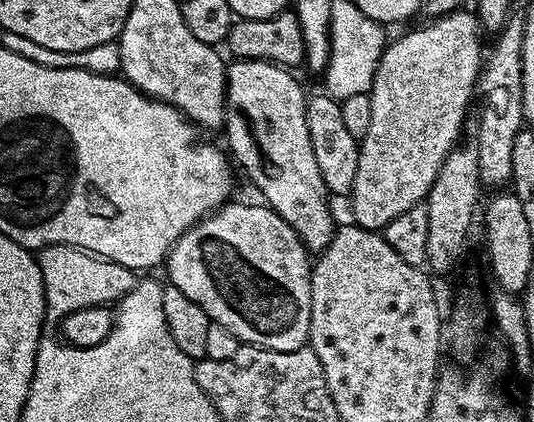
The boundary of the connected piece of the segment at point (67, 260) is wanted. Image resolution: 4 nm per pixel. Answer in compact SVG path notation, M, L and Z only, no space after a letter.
M44 246L36 251L39 272L43 272L45 289L45 321L60 323L71 312L79 312L92 306L108 306L121 301L139 281L138 275L123 264L115 264L109 258L99 258L77 246Z

